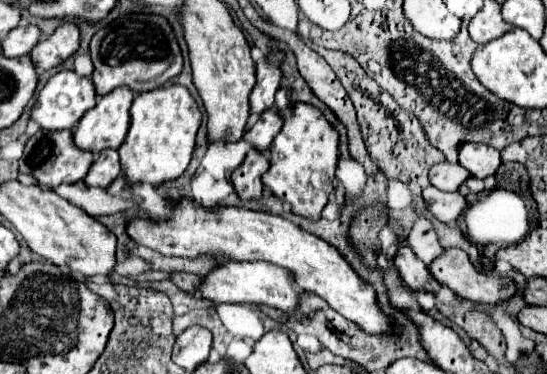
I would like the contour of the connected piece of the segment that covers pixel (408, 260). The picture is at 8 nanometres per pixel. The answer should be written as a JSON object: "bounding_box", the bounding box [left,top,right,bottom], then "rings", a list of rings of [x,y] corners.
{"bounding_box":[395,246,441,294],"rings":[[[401,246],[395,258],[395,266],[397,270],[401,270],[401,278],[411,290],[425,290],[433,294],[439,292],[441,286],[433,276],[429,276],[427,264],[423,264],[407,246]]]}

